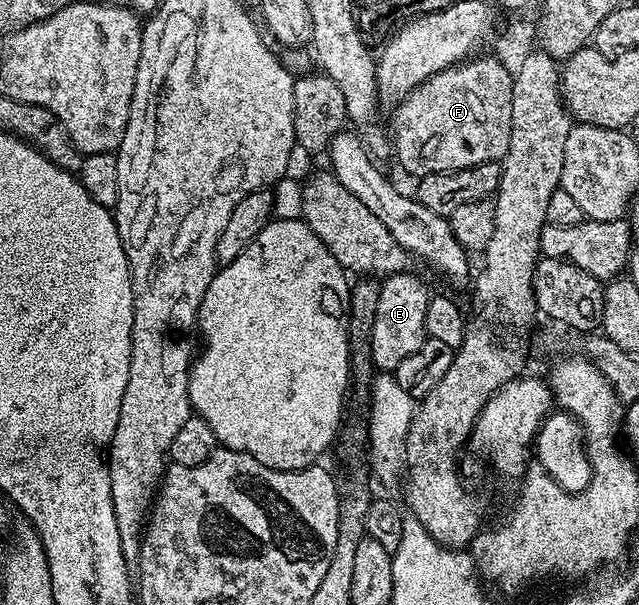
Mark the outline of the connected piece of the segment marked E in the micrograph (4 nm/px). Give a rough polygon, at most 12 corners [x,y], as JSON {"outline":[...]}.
{"outline":[[413,271],[379,283],[375,369],[393,372],[427,340],[432,295]]}

